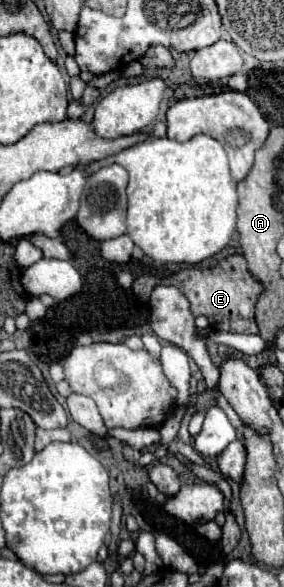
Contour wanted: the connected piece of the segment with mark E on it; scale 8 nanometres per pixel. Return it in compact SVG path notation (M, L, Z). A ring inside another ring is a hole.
M233 254L211 268L185 268L165 280L167 284L177 286L191 302L195 316L207 316L213 330L237 332L237 334L255 334L255 302L261 292L261 284L249 274L247 262L241 254Z

